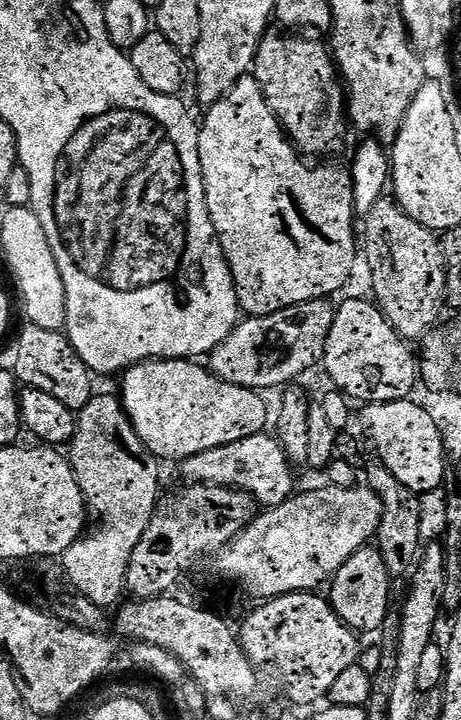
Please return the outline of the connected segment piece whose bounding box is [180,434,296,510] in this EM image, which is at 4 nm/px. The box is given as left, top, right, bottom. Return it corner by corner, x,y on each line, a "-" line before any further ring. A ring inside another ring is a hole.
261,434
242,438
239,442
215,447
181,461
182,474
189,483
226,485
249,492
256,499
261,509
281,506
293,495
296,480
292,477
294,467
286,456
286,450
280,445
275,435

